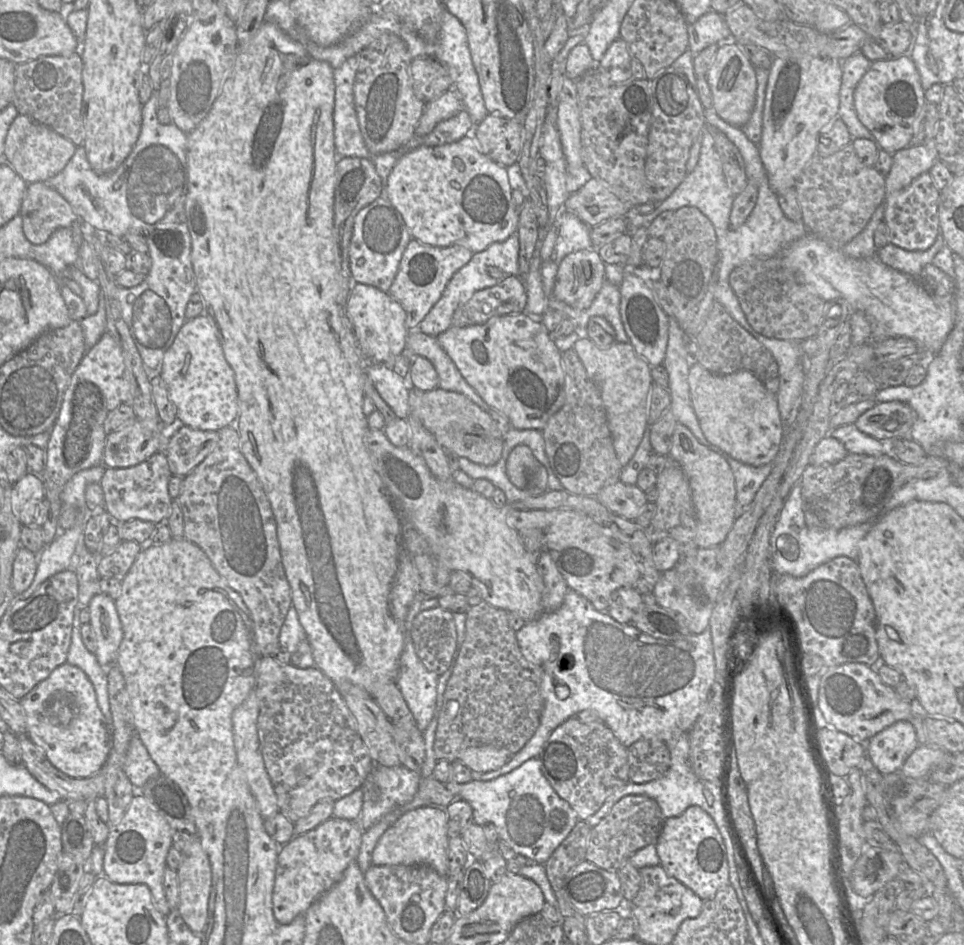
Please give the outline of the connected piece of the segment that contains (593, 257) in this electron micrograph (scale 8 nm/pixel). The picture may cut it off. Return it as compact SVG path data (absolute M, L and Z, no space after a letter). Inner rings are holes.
M594 248L566 255L558 266L554 297L577 310L588 308L602 288L605 266Z

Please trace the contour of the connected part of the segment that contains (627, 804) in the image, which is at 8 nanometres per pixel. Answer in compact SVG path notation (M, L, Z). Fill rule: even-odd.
M627 795L590 831L586 860L599 868L617 872L638 850L655 844L665 817L657 802L645 795Z

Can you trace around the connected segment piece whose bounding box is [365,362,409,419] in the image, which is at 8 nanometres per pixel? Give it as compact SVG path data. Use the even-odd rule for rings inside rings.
M366 362L366 377L381 398L393 410L397 418L407 419L409 414L409 390L405 387L404 380L398 374L385 367L384 364Z

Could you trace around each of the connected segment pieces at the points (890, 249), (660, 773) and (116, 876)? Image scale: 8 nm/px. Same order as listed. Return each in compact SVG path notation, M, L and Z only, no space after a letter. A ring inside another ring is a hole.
M939 232L934 244L925 251L908 251L889 243L876 251L875 257L885 265L912 278L918 278L923 267L933 262L935 255L945 245Z
M644 738L628 748L629 779L644 784L662 778L669 770L671 755L666 743L658 738Z
M137 789L122 818L109 828L104 843L103 874L118 884L145 884L150 889L156 910L167 916L170 908L164 894L163 878L167 853L172 844L169 824Z

